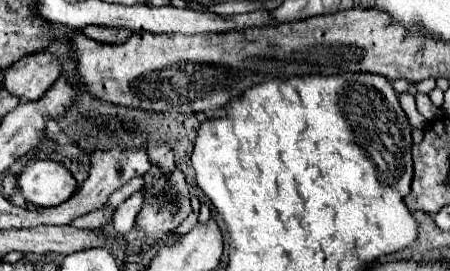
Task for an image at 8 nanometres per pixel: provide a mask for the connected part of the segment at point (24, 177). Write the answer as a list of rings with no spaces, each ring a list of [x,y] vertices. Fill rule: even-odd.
[[[30,161],[18,177],[18,187],[28,203],[54,207],[70,199],[78,189],[78,183],[62,163]]]

